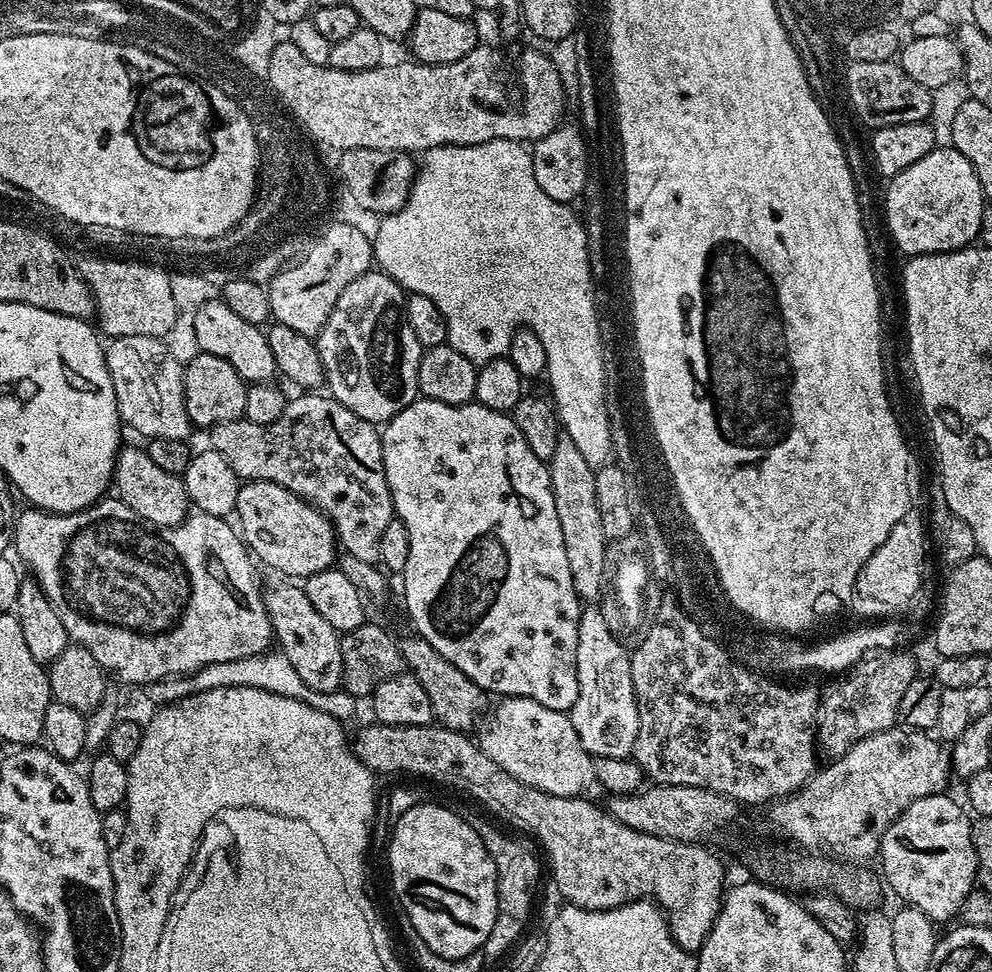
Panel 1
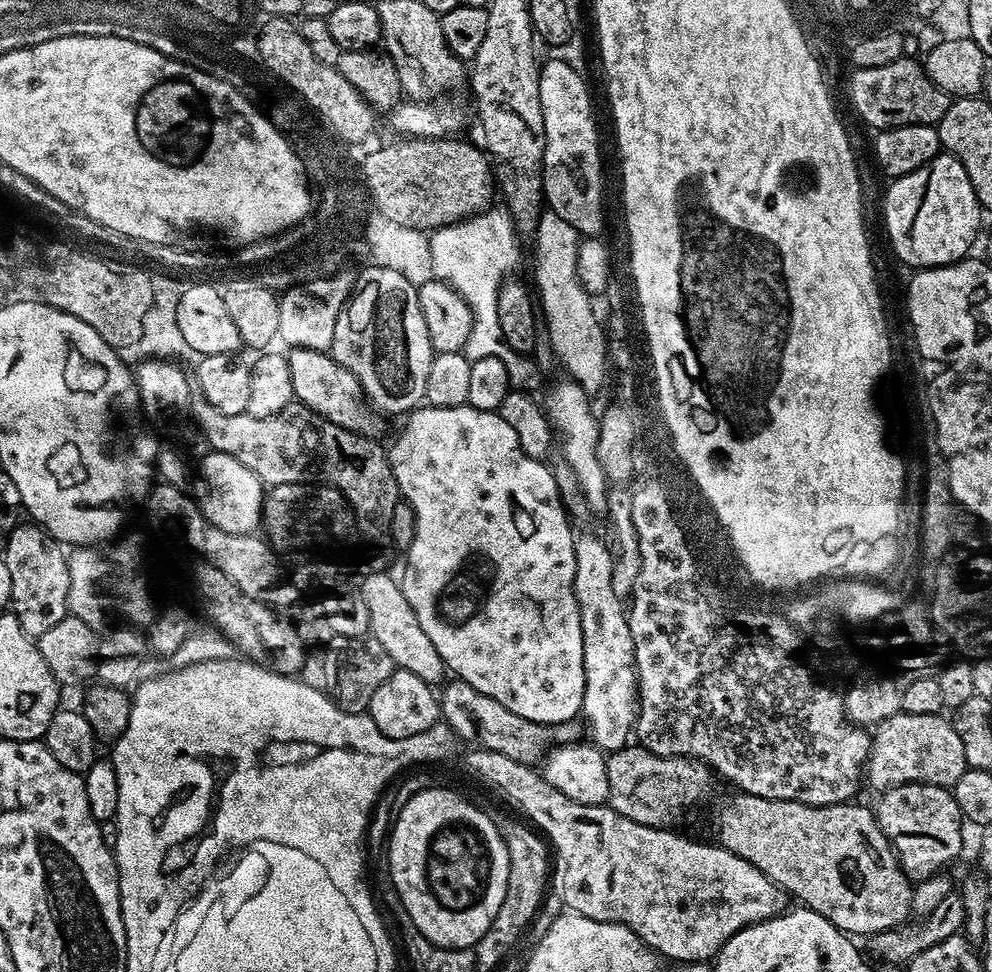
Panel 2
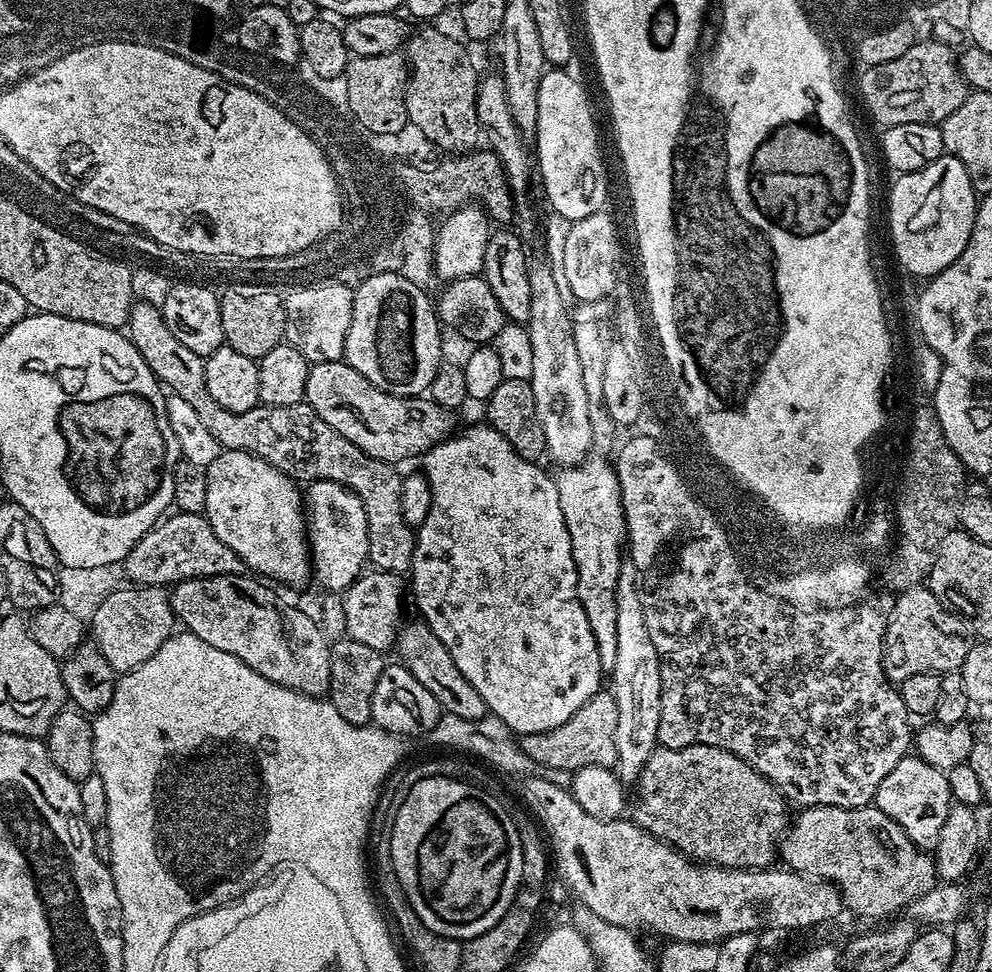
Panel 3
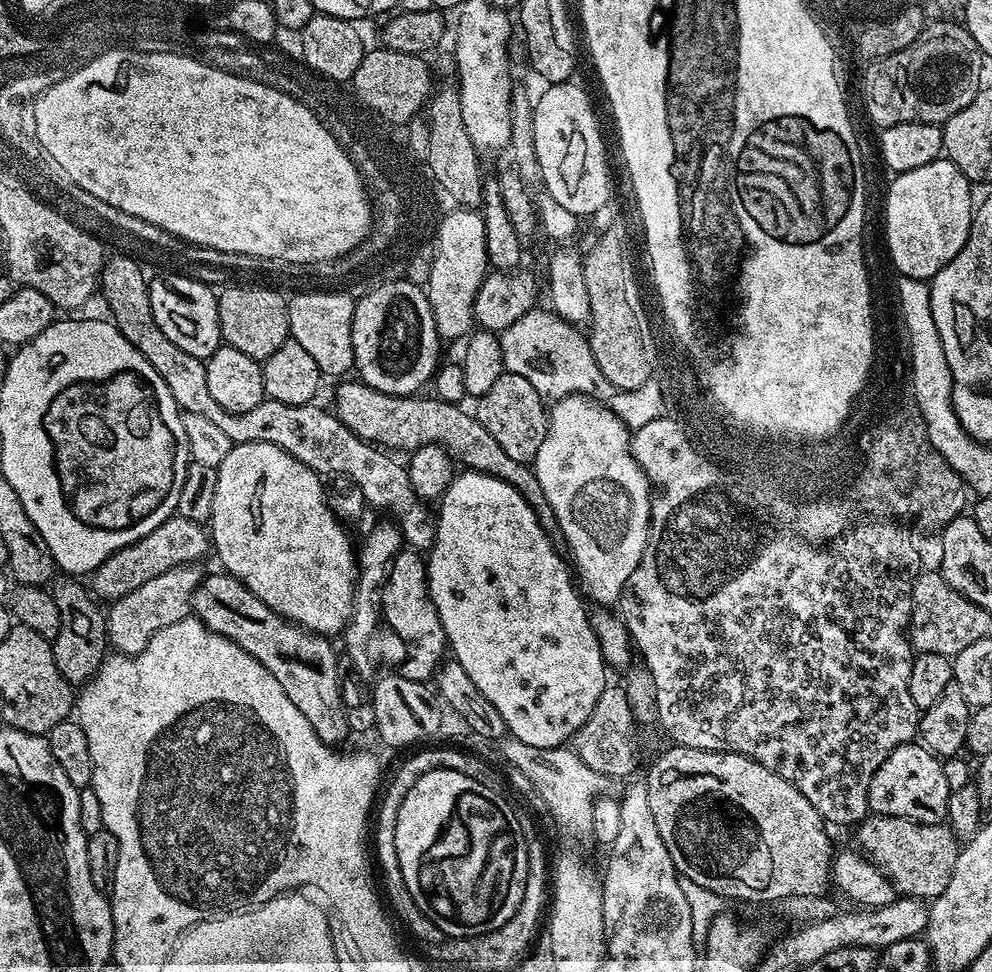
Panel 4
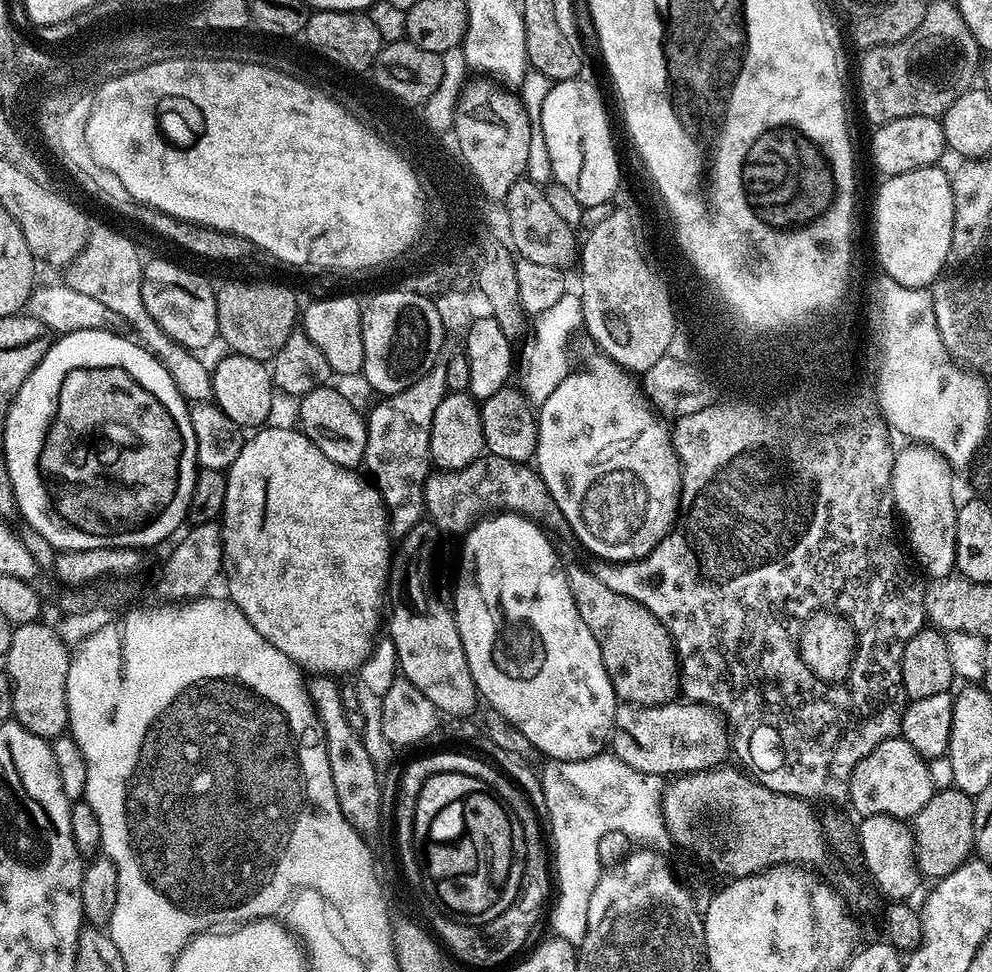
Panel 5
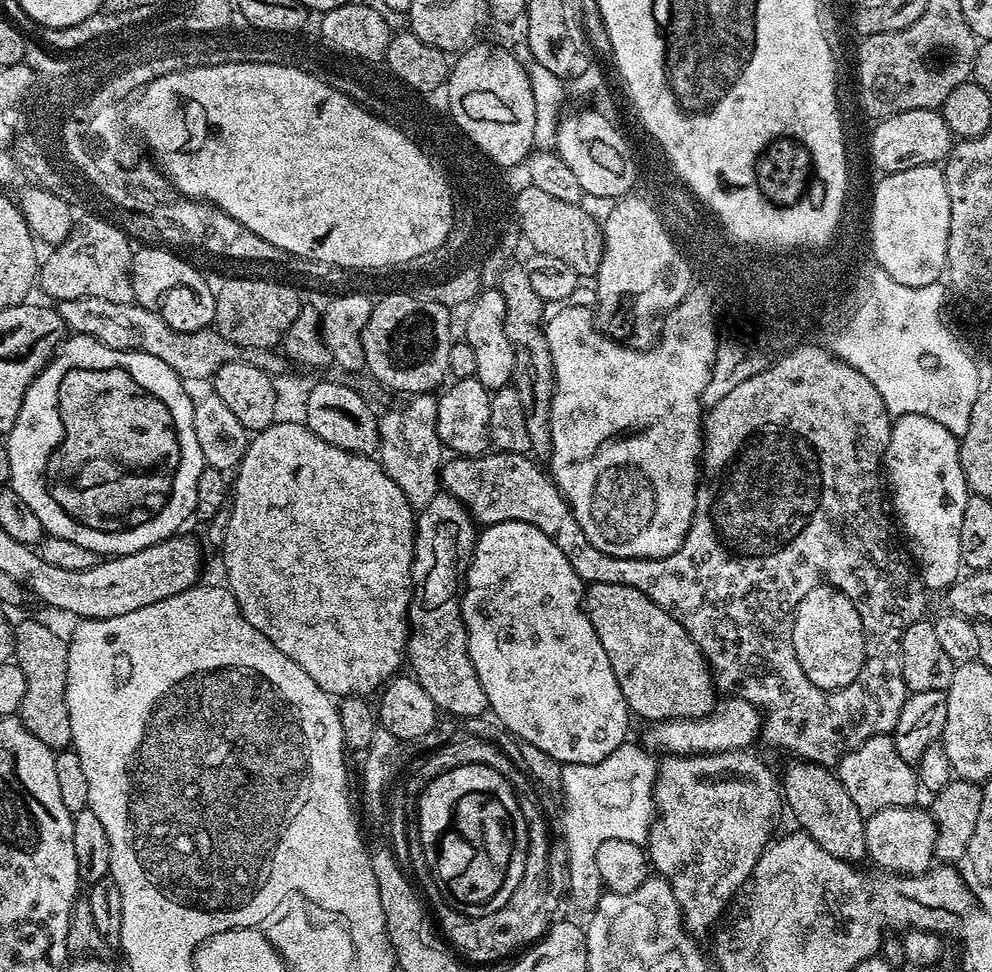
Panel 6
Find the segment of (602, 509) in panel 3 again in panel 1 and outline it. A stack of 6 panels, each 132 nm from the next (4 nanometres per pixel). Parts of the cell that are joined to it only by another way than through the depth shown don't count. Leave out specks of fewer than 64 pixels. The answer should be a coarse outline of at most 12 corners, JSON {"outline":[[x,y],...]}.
{"outline":[[581,611],[578,702],[593,757],[629,759],[638,706],[629,649]]}

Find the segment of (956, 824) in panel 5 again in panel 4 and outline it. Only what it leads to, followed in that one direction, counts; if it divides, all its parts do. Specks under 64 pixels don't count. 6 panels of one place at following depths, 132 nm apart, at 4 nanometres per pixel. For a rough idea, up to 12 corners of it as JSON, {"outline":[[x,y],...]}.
{"outline":[[869,815],[859,851],[900,896],[931,902],[962,847],[947,823]]}

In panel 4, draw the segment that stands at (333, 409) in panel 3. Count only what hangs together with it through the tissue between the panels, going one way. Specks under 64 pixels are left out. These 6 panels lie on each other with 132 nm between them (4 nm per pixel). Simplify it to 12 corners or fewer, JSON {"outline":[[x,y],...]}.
{"outline":[[356,378],[334,414],[358,438],[411,454],[439,444],[513,484],[545,532],[556,515],[535,471],[460,404],[391,396]]}

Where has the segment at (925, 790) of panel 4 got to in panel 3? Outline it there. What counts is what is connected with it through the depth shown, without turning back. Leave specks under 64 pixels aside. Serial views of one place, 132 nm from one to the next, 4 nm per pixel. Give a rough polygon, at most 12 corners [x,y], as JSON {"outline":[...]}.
{"outline":[[904,756],[875,807],[925,850],[954,801],[948,773]]}

